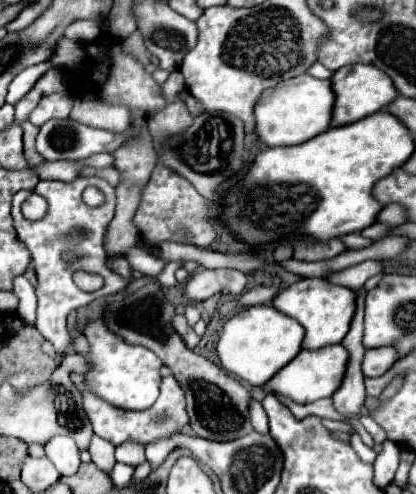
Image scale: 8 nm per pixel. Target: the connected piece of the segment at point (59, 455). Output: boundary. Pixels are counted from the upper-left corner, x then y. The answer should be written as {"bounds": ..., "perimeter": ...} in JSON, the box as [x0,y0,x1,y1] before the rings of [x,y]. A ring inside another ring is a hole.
{"bounds":[44,436,80,476],"perimeter":[[[54,436],[44,446],[44,450],[62,476],[76,474],[76,470],[80,466],[80,456],[78,456],[78,448],[76,448],[74,440],[70,440],[68,436]]]}

